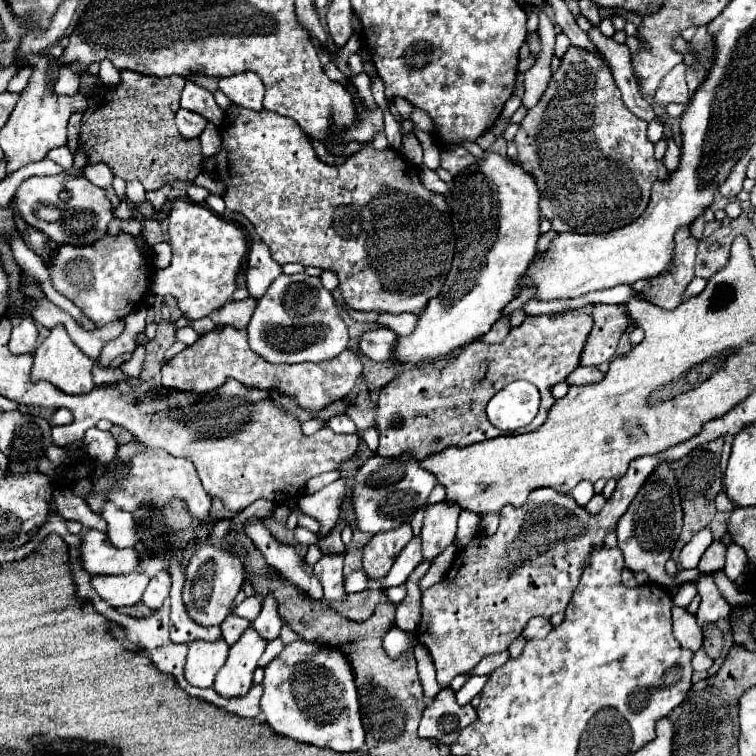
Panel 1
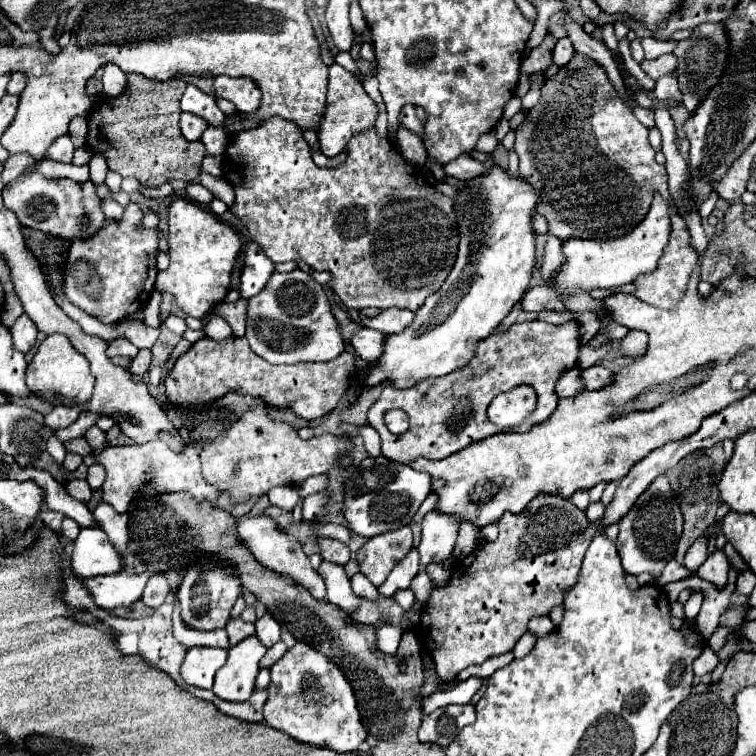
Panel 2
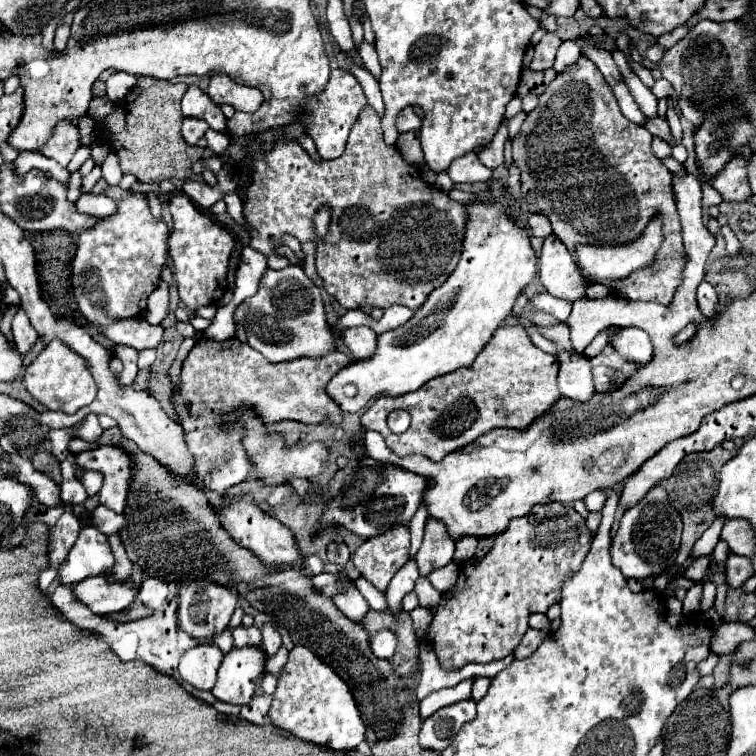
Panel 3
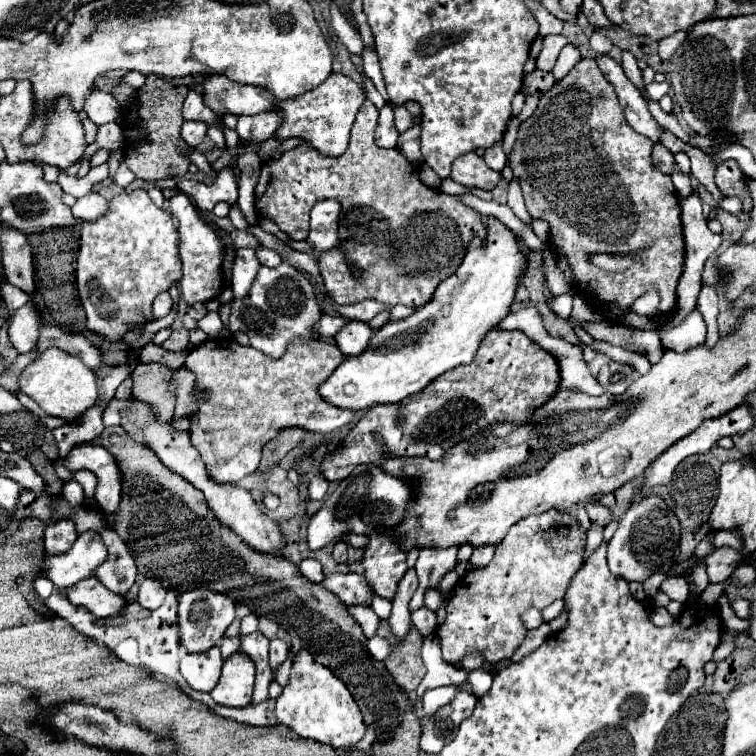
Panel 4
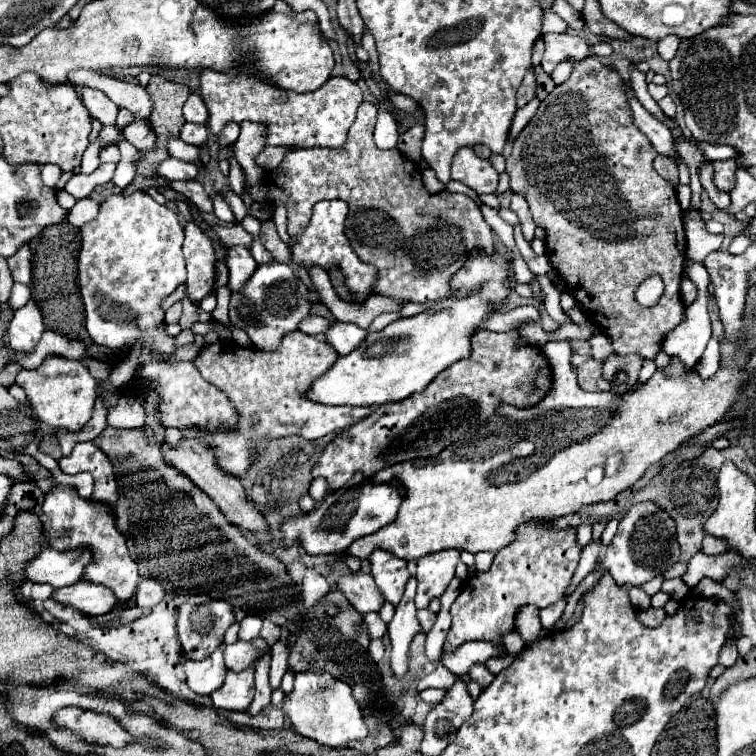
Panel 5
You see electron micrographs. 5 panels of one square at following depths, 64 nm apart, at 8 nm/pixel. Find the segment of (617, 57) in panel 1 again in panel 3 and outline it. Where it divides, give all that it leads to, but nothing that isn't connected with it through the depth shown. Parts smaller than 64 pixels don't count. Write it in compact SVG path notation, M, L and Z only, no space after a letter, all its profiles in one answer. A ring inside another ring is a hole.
M652 118L652 120L648 120L648 122L646 122L646 128L648 128L654 136L658 136L658 138L662 138L664 142L668 142L670 146L674 146L672 132L670 132L670 128L668 128L668 124L666 124L664 118Z

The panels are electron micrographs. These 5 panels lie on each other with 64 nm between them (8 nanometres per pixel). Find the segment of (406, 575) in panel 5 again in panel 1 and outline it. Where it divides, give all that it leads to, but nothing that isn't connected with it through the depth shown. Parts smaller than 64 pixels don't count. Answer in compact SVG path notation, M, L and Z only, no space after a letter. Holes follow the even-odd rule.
M402 524L394 532L382 532L372 536L368 546L364 546L362 552L362 570L370 578L384 578L386 572L390 572L394 560L398 558L398 552L414 538L410 524Z

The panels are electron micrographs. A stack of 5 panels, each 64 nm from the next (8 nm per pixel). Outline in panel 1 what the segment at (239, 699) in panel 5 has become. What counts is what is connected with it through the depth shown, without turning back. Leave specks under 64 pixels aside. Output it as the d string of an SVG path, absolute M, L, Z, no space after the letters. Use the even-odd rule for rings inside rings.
M248 628L242 638L234 646L230 646L228 660L224 668L216 674L212 688L226 698L246 696L246 692L254 684L252 676L258 668L258 658L264 654L266 644L268 642L262 640L258 632L254 632L254 628Z

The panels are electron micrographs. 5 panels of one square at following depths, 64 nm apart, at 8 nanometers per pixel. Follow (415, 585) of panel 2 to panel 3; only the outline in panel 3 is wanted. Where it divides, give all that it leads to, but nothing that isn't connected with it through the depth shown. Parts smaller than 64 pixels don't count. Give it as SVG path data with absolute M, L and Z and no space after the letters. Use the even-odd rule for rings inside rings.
M420 578L418 582L416 582L416 594L418 594L418 598L420 598L420 604L424 606L424 608L436 608L438 606L438 600L440 600L440 592L428 582L428 578Z

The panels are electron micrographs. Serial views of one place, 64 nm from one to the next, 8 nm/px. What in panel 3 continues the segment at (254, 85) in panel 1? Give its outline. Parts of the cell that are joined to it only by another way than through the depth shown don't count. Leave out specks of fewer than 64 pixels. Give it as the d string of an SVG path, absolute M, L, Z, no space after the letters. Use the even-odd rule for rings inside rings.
M222 74L210 78L206 94L216 106L230 104L234 110L242 110L242 112L256 112L264 100L258 88L236 84L232 78Z

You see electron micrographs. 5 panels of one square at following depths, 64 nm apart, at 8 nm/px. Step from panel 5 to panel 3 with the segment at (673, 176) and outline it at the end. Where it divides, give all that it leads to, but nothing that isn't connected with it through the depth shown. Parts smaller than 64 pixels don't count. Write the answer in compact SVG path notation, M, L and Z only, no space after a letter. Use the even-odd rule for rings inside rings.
M654 138L654 142L652 142L652 152L654 152L654 156L656 156L658 160L664 160L664 158L670 158L670 156L672 156L672 148L670 148L664 140L660 140L660 138Z

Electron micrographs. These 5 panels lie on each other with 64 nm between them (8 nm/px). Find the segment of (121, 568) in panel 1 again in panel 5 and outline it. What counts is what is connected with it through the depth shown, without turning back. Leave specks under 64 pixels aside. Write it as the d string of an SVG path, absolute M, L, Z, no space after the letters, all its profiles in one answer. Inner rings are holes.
M44 548L36 558L24 566L24 580L50 584L54 588L70 586L80 580L82 568L92 562L88 550L74 550L68 554L56 552L54 548Z

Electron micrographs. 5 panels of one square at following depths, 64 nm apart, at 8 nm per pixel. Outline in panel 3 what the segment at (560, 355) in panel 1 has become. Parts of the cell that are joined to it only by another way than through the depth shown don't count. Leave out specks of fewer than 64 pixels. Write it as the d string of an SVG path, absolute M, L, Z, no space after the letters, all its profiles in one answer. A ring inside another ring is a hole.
M566 324L552 326L552 328L542 328L542 334L548 336L550 340L554 340L558 346L570 348L570 328ZM502 326L494 332L488 346L482 348L482 352L478 354L478 358L474 360L474 364L470 368L460 368L458 372L450 372L450 376L438 376L438 378L430 380L430 384L424 384L420 390L410 392L406 396L378 398L362 414L362 420L360 420L362 432L368 432L368 430L380 432L384 436L388 448L398 456L422 454L434 462L440 462L446 454L450 454L458 448L464 448L466 444L474 442L478 436L486 434L488 430L494 430L494 428L522 430L522 428L530 426L534 418L542 416L544 412L548 412L552 408L552 404L558 400L560 392L558 392L558 384L556 384L556 378L558 378L556 358L552 354L540 352L540 348L536 348L532 342L528 342L526 336L528 334L522 326ZM392 408L402 408L412 416L410 428L402 434L394 434L386 424L386 416L392 412Z

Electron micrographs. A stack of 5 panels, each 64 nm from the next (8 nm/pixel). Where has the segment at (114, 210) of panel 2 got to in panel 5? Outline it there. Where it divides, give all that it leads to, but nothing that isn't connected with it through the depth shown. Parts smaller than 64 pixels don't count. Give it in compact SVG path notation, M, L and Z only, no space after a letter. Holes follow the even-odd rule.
M84 198L84 200L78 200L76 206L70 210L68 214L68 222L76 228L80 228L84 222L90 222L96 214L98 214L98 208L100 204L92 198Z

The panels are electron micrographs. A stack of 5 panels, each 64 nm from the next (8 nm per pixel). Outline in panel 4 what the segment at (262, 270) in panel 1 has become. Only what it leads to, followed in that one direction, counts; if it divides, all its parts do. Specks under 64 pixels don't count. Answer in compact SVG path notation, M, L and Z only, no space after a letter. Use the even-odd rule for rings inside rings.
M252 248L236 250L236 258L232 264L232 292L234 298L244 298L260 270L260 262Z

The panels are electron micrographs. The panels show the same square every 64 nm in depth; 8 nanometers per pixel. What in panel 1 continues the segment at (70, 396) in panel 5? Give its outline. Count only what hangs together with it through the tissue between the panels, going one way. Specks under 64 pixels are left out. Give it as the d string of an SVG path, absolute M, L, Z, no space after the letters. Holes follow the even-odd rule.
M56 326L50 336L38 346L38 350L34 352L34 364L32 364L32 372L30 372L30 380L40 382L46 380L50 384L54 384L58 390L66 392L66 394L86 394L94 388L94 380L92 380L92 366L94 360L90 360L72 340L70 336L62 330L62 326Z

